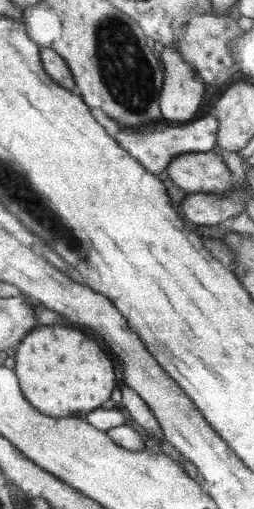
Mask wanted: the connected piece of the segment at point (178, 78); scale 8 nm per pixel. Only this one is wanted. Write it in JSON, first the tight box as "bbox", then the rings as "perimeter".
{"bbox":[158,47,205,122],"perimeter":[[[165,47],[158,56],[165,68],[158,97],[162,118],[171,122],[193,121],[205,94],[205,82],[181,58],[176,48]]]}

